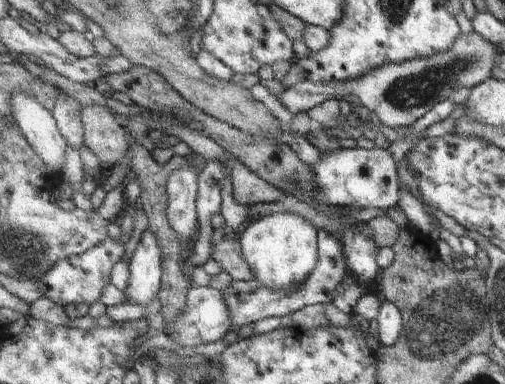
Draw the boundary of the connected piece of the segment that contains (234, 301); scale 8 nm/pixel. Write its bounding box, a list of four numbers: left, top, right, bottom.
[224,230,348,330]

